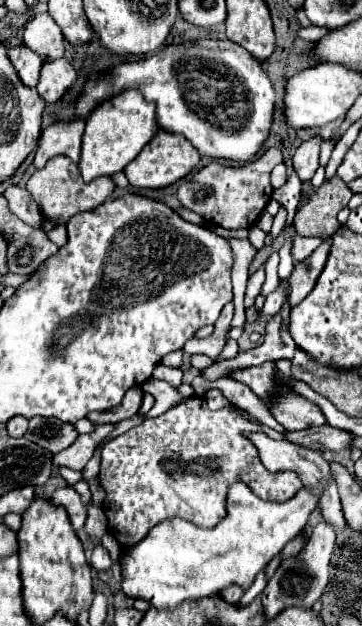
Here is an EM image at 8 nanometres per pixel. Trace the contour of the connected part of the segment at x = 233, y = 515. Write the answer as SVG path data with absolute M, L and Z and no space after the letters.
M327 481L315 489L301 489L293 499L271 503L259 499L249 485L233 483L227 495L227 515L213 529L201 529L185 519L165 519L147 537L121 551L121 591L135 599L147 599L153 607L169 609L189 599L215 595L231 583L251 587L255 575L307 525L309 513L317 507L319 493Z

